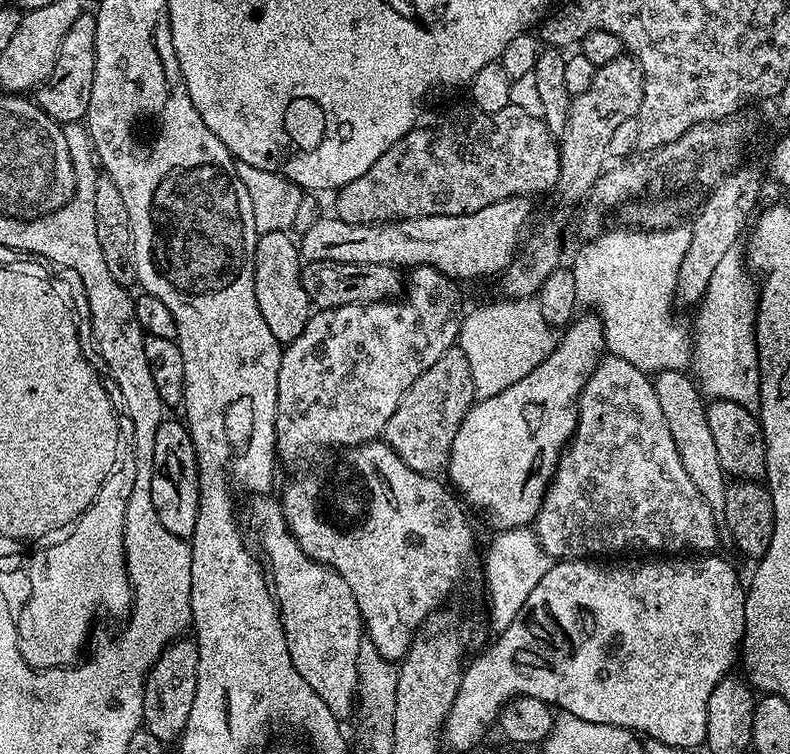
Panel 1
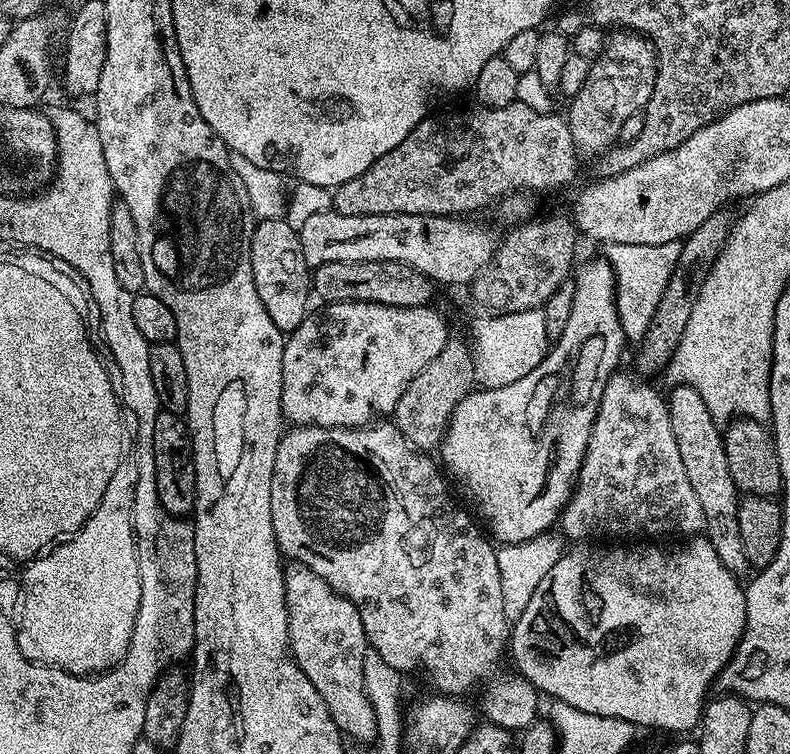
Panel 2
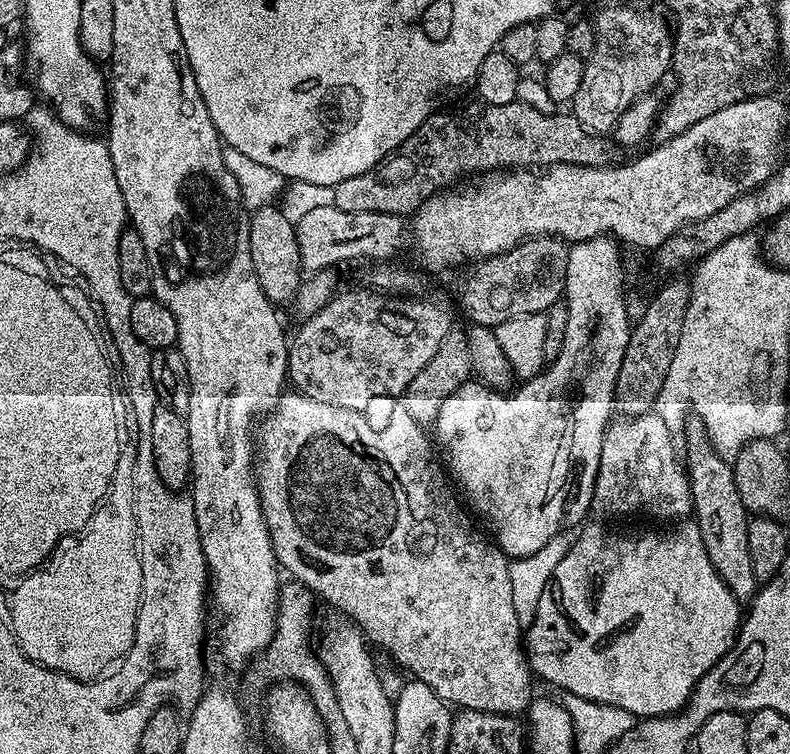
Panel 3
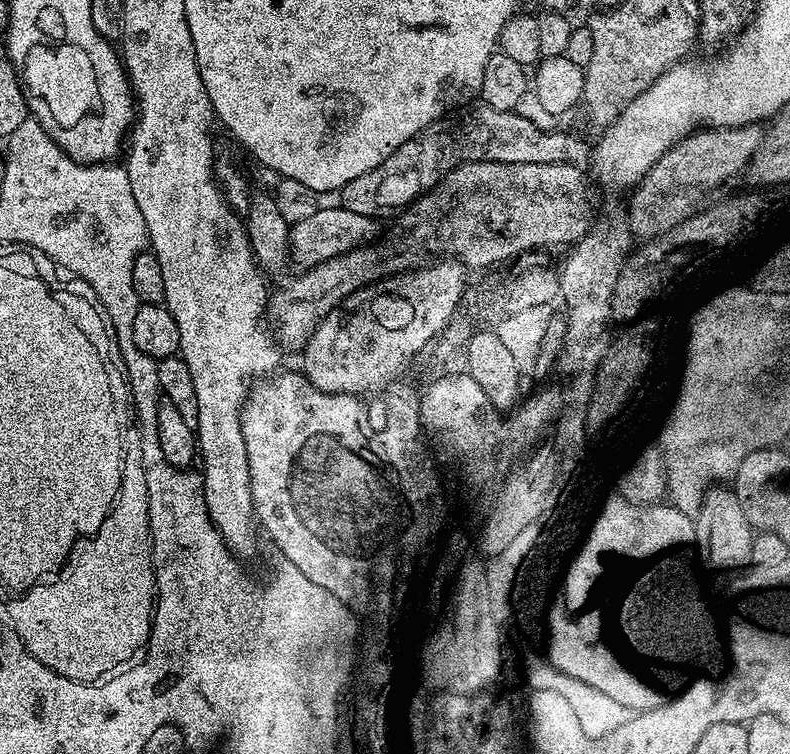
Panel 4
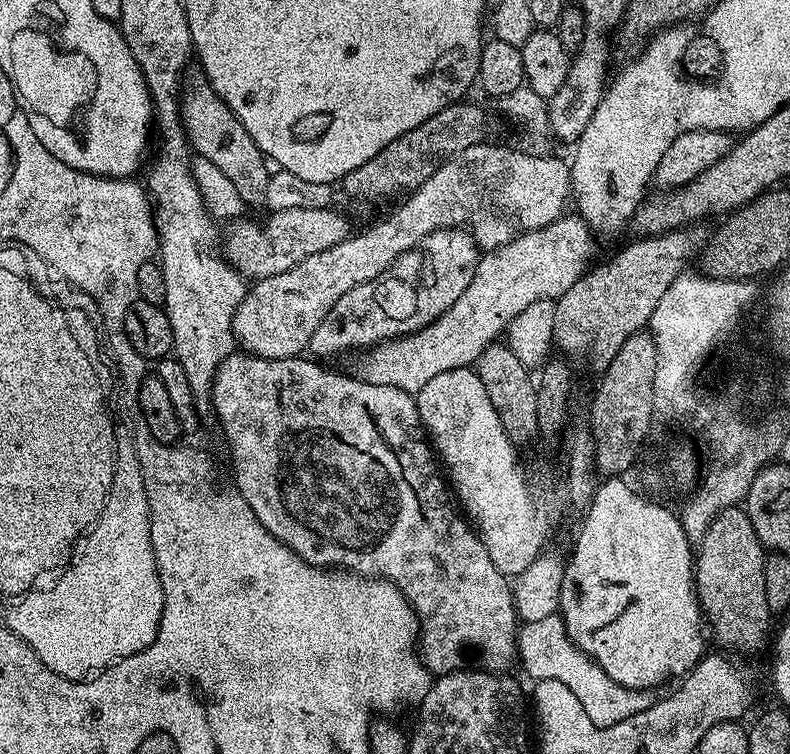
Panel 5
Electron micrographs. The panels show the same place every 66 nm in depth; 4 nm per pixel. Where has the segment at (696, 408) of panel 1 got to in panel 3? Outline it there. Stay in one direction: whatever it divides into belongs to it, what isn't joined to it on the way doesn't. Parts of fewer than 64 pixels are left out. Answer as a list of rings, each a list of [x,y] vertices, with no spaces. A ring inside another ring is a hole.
[[[697,430],[688,440],[688,464],[686,460],[686,479],[692,491],[694,523],[706,542],[710,562],[716,568],[744,568],[748,558],[746,530],[750,513],[744,507],[742,494],[734,482],[731,463],[719,456],[703,431]]]

